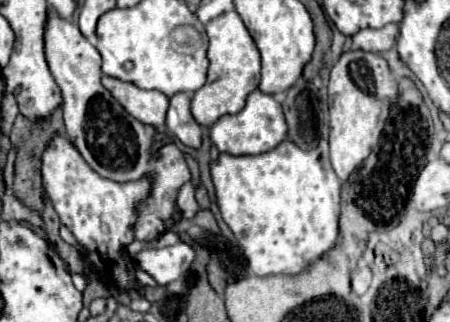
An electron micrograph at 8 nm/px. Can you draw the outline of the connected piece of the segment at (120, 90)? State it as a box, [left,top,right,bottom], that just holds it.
[103,76,169,128]

